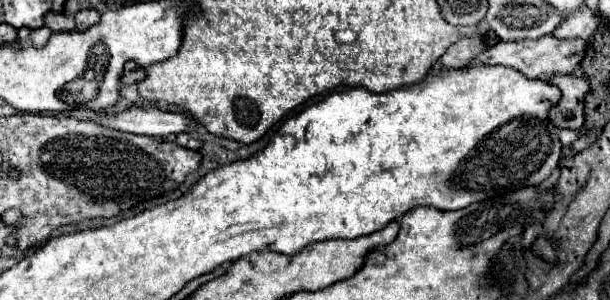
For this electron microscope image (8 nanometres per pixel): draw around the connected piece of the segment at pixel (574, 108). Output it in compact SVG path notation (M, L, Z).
M557 74L549 82L559 86L563 92L561 102L555 104L555 108L549 114L549 122L555 122L555 126L559 128L581 130L585 124L585 116L583 116L585 96L591 90L587 78L577 78L573 74L565 74L565 76Z

